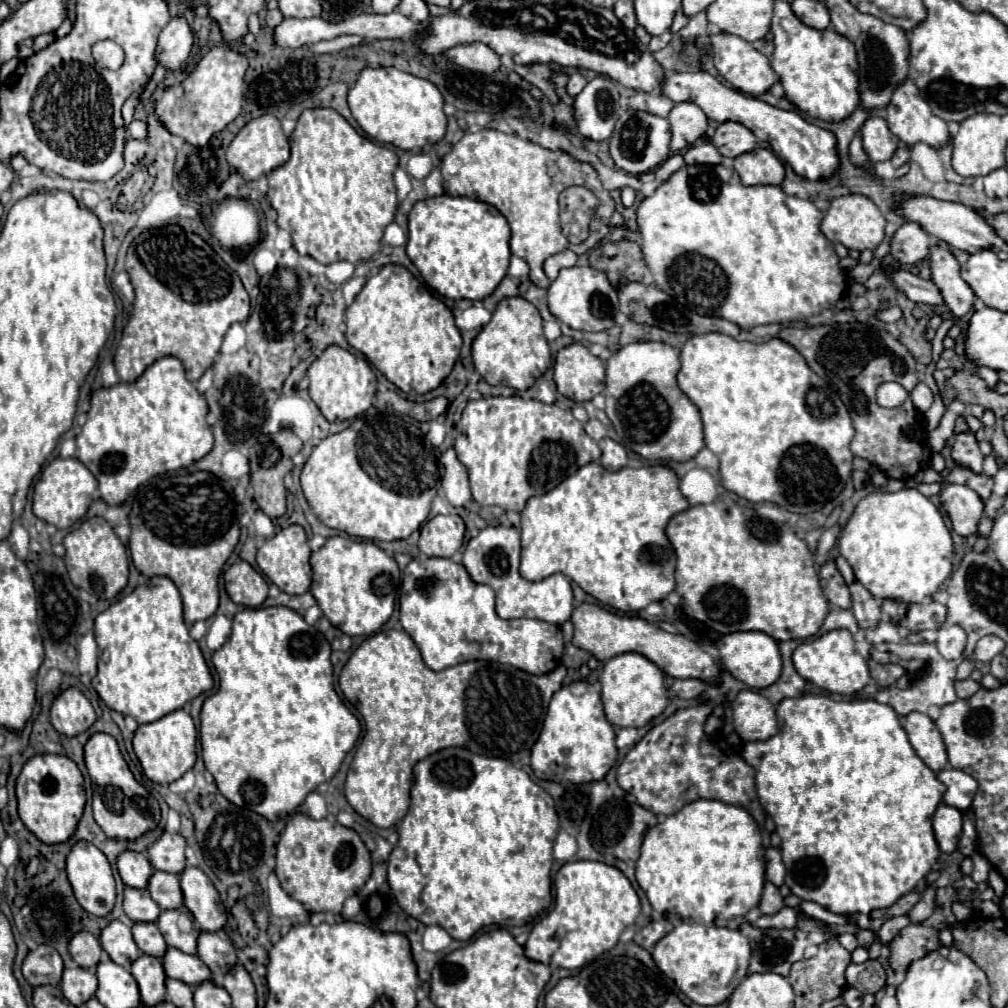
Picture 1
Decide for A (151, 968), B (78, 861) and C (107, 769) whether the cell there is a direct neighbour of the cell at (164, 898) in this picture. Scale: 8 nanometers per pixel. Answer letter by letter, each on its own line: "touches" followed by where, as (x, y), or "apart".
A: apart
B: apart
C: apart

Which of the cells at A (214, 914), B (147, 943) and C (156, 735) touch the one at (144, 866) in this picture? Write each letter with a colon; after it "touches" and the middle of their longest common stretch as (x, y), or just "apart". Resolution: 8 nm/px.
A: apart
B: apart
C: apart

